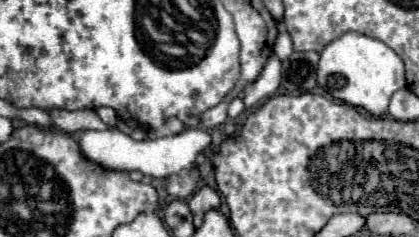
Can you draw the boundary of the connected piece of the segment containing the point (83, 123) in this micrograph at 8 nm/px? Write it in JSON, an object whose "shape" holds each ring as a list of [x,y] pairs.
{"shape":[[[51,108],[49,116],[53,120],[53,126],[63,130],[63,132],[77,132],[77,130],[109,130],[113,126],[101,122],[101,118],[93,110],[61,110],[61,108]]]}

